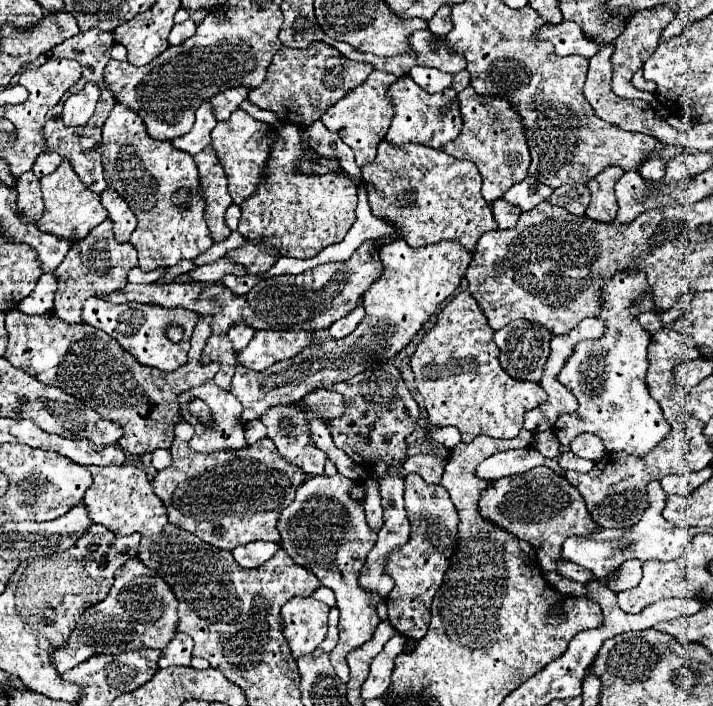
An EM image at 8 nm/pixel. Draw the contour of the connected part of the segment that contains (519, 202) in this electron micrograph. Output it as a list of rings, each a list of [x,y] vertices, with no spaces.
[[[528,176],[522,182],[518,182],[512,188],[508,188],[502,194],[502,200],[510,202],[512,206],[520,206],[522,210],[532,210],[540,202],[548,200],[552,196],[552,192],[554,190],[550,186],[546,186],[544,182],[540,182],[534,176]]]

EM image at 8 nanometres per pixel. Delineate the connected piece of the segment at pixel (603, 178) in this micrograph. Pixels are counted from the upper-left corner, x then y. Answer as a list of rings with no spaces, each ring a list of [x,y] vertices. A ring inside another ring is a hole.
[[[608,166],[598,176],[594,176],[592,180],[586,182],[586,186],[592,194],[590,206],[586,210],[588,218],[600,220],[600,222],[612,222],[616,218],[618,202],[614,196],[614,184],[616,184],[616,180],[622,178],[622,174],[624,172],[620,170],[620,166]]]

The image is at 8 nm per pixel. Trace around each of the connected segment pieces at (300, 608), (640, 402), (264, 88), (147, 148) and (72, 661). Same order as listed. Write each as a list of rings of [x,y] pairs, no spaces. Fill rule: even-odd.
[[[292,598],[284,606],[284,638],[290,644],[292,656],[310,654],[322,640],[328,628],[328,606],[314,598]]]
[[[624,272],[604,284],[602,300],[606,308],[602,308],[598,318],[604,320],[606,334],[600,340],[576,344],[574,354],[558,374],[560,382],[568,386],[578,400],[578,410],[558,416],[554,424],[554,434],[562,446],[568,446],[582,432],[592,432],[604,440],[608,452],[646,456],[668,436],[668,422],[646,384],[646,348],[650,344],[650,334],[636,322],[636,314],[652,310],[646,292],[648,284],[640,272]],[[638,296],[640,306],[634,304]]]
[[[312,42],[308,48],[280,48],[268,66],[262,86],[250,90],[248,100],[264,110],[274,110],[284,124],[296,124],[308,128],[330,106],[360,86],[374,68],[364,62],[352,62],[344,58],[336,48],[324,42]]]
[[[118,102],[102,128],[102,166],[106,184],[128,202],[138,218],[130,242],[138,250],[138,266],[142,270],[150,272],[158,266],[170,268],[182,258],[194,260],[214,244],[204,220],[206,202],[200,192],[198,168],[192,154],[174,148],[168,140],[150,138],[140,116]],[[178,190],[188,190],[186,206],[174,204]]]
[[[138,558],[128,560],[116,570],[114,586],[110,588],[108,596],[84,610],[68,640],[60,646],[60,650],[52,650],[52,664],[58,674],[64,674],[96,654],[118,656],[122,652],[142,648],[162,650],[176,632],[176,608],[178,602],[168,584],[154,576],[152,570],[148,570]]]

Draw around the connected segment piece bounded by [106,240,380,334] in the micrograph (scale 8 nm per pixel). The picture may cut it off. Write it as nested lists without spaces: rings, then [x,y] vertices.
[[[368,240],[362,242],[350,260],[328,262],[296,276],[272,276],[260,280],[248,294],[236,296],[222,282],[188,282],[188,284],[128,284],[120,294],[110,294],[108,302],[142,302],[164,308],[186,308],[200,316],[210,316],[212,334],[228,334],[236,324],[248,324],[254,330],[320,330],[340,320],[362,292],[380,276],[378,248]]]

